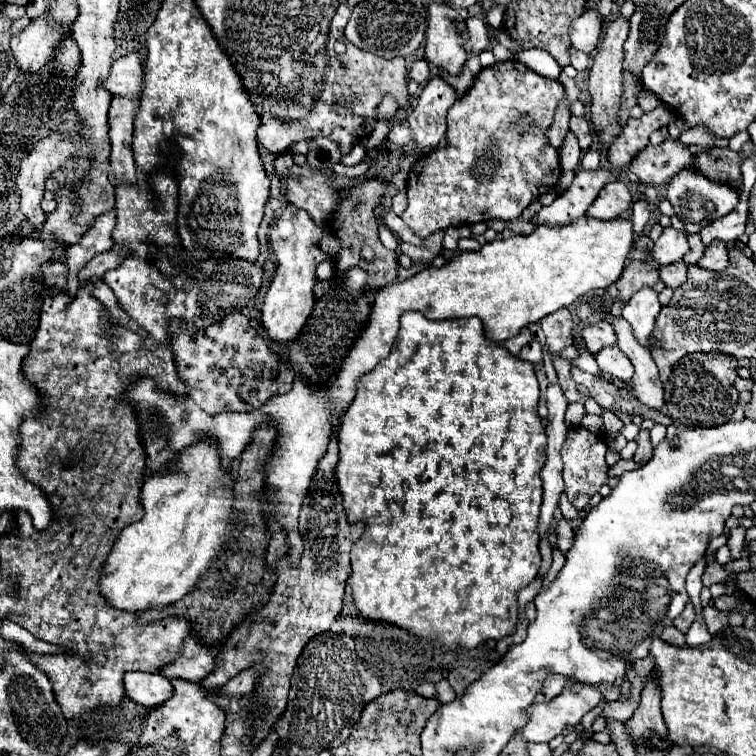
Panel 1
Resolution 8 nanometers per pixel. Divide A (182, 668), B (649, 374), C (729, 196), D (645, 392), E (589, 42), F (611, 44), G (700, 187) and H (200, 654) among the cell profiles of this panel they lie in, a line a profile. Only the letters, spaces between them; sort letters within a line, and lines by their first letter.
A H
B D
C G
E
F

